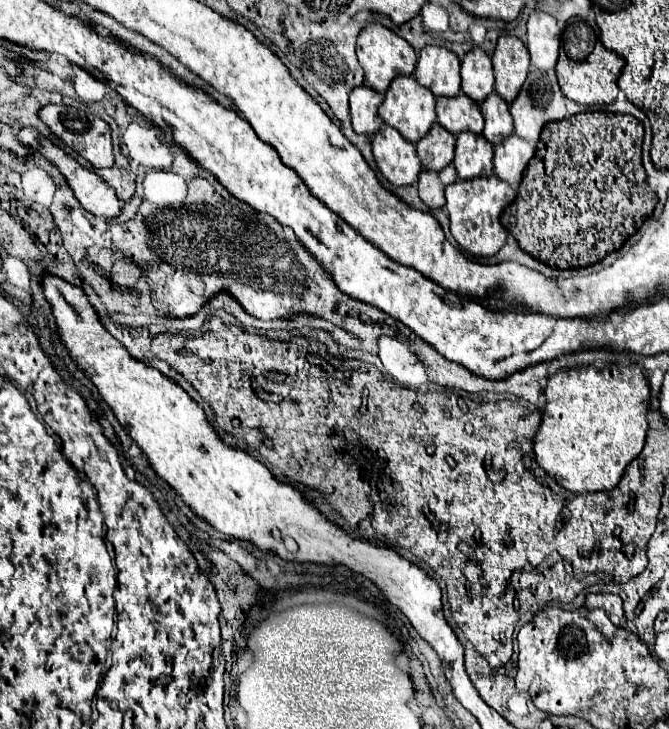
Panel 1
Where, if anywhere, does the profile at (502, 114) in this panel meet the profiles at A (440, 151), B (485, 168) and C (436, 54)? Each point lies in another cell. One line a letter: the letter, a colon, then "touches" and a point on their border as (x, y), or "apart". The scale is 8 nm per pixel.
A: apart
B: touches (487, 140)
C: apart

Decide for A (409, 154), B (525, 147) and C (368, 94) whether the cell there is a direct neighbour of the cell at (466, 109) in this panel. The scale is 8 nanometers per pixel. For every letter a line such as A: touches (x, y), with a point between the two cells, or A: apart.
A: apart
B: apart
C: apart

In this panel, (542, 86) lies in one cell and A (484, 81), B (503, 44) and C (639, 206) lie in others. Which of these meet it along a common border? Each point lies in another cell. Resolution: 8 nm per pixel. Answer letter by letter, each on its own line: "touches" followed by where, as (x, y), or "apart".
A: apart
B: touches (521, 85)
C: touches (544, 127)

